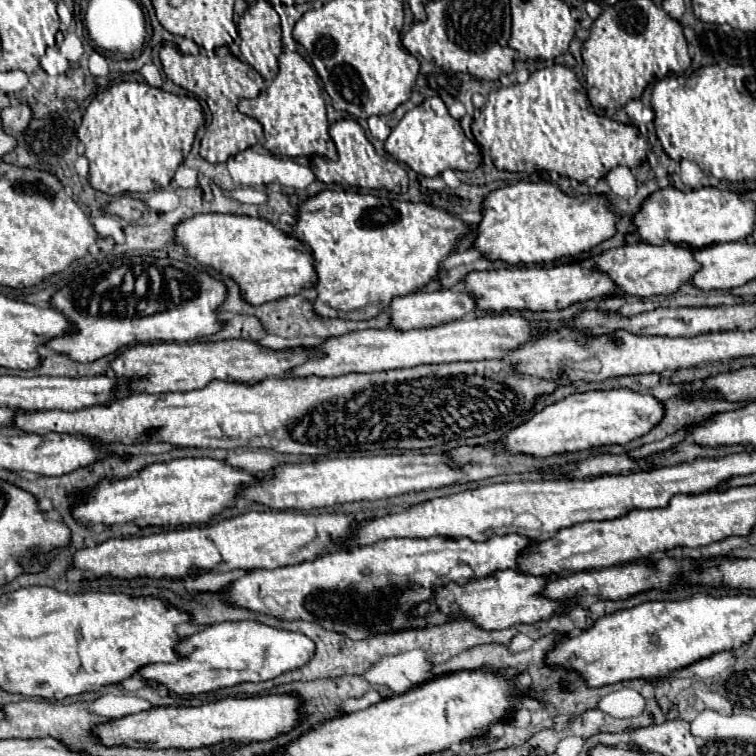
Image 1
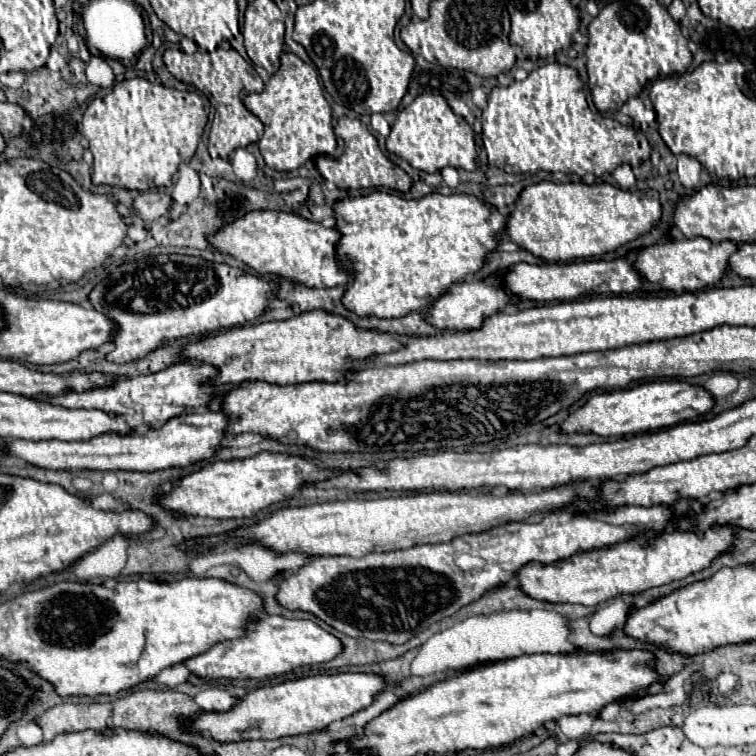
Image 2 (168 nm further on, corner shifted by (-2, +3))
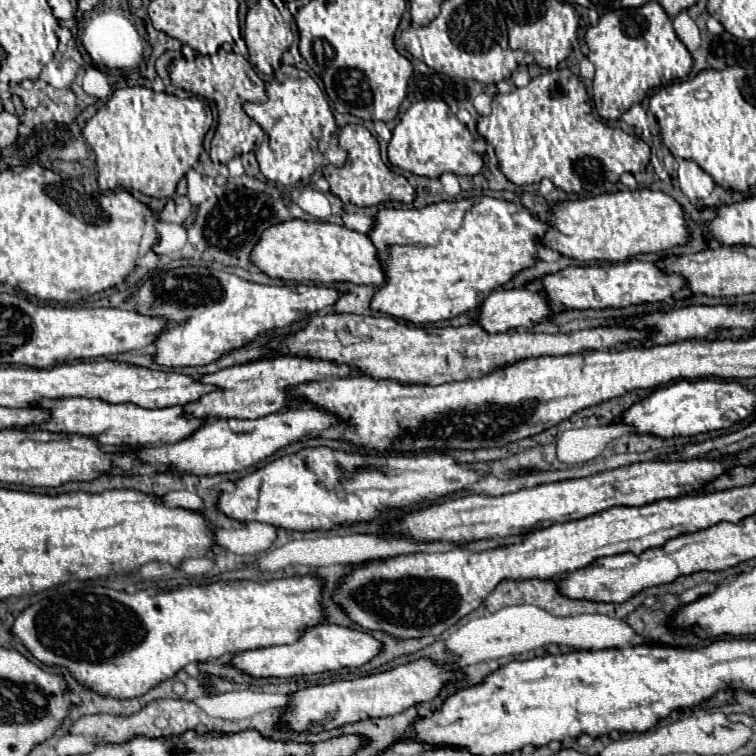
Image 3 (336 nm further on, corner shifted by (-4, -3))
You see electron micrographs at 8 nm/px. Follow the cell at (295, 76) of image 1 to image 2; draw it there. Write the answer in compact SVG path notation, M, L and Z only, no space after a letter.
M283 52L281 66L265 84L265 90L259 94L247 94L243 104L265 126L265 134L259 140L259 150L267 166L275 170L293 170L309 158L323 154L335 156L337 138L333 134L331 106L323 96L319 72L317 68L305 64L297 54Z

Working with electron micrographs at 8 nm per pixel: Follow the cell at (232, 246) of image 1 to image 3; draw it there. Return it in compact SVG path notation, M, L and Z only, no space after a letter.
M291 220L271 226L263 232L263 238L251 252L251 260L267 276L299 284L351 282L373 284L379 288L385 284L385 270L377 258L377 248L373 246L369 234L361 234L331 222Z

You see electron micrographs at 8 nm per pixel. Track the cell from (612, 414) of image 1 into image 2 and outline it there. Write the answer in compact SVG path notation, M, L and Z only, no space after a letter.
M679 380L643 382L635 388L609 390L593 394L583 406L571 412L559 426L561 434L597 434L597 436L629 436L639 432L655 432L679 422L703 416L713 408L713 396L701 386Z

